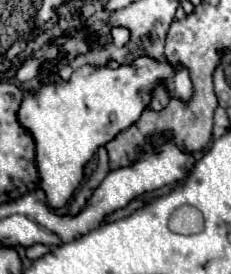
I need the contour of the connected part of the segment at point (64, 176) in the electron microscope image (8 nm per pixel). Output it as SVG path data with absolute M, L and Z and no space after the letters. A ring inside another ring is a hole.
M140 57L134 65L122 65L118 69L108 69L106 65L92 69L90 65L84 65L74 71L70 81L54 81L42 85L36 95L26 95L18 117L34 137L40 185L52 209L60 209L68 203L82 181L84 165L100 145L106 145L116 133L120 133L120 129L124 129L124 125L132 125L132 121L140 117L140 109L150 103L152 87L162 79L172 97L184 101L192 97L192 83L184 67L174 69L172 65L152 61L150 57Z

